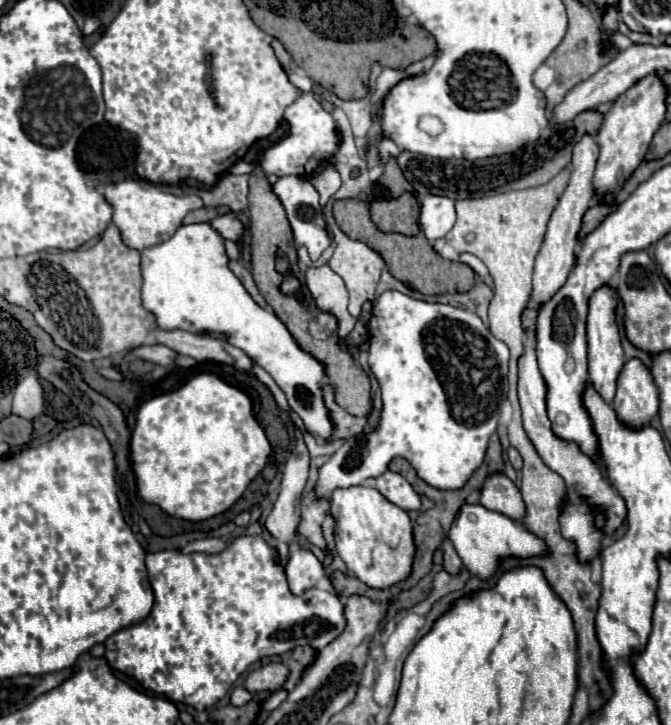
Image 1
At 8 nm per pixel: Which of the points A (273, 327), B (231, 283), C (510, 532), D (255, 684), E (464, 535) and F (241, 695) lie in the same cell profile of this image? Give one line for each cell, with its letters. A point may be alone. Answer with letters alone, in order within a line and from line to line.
A B
C E
D
F

